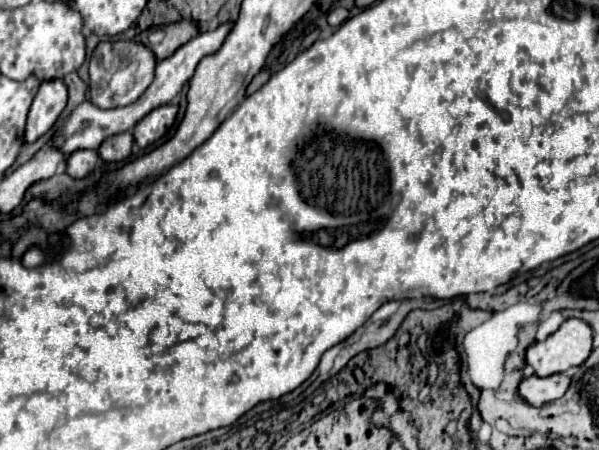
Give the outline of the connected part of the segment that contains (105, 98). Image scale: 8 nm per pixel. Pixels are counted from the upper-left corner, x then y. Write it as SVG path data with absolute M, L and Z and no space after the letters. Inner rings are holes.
M132 40L100 42L90 56L90 94L98 108L116 108L136 102L154 80L156 56L148 46Z

